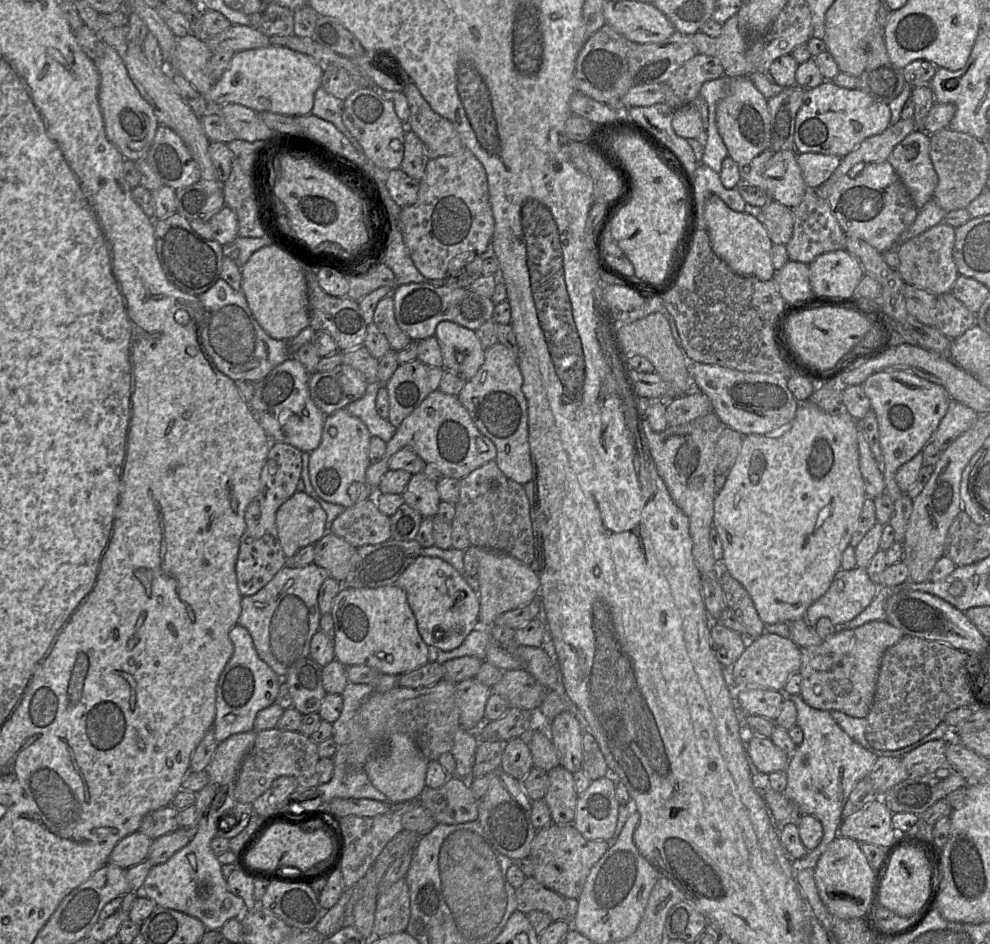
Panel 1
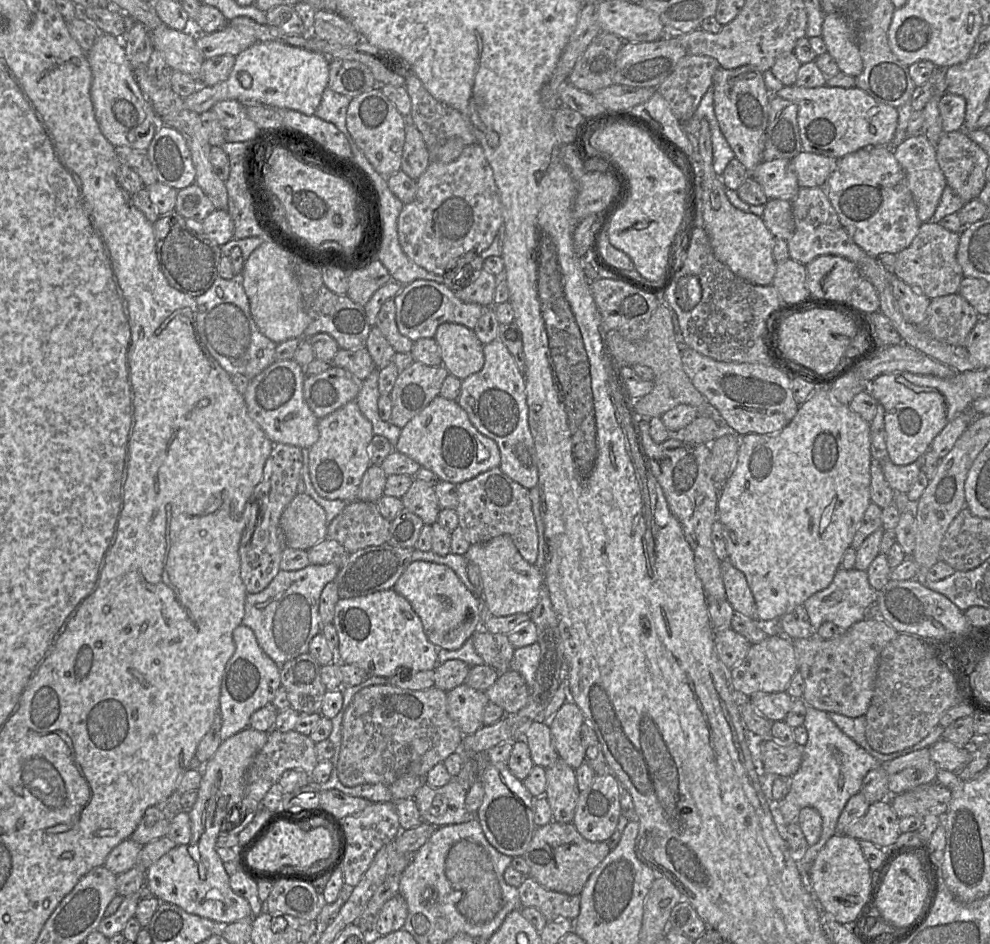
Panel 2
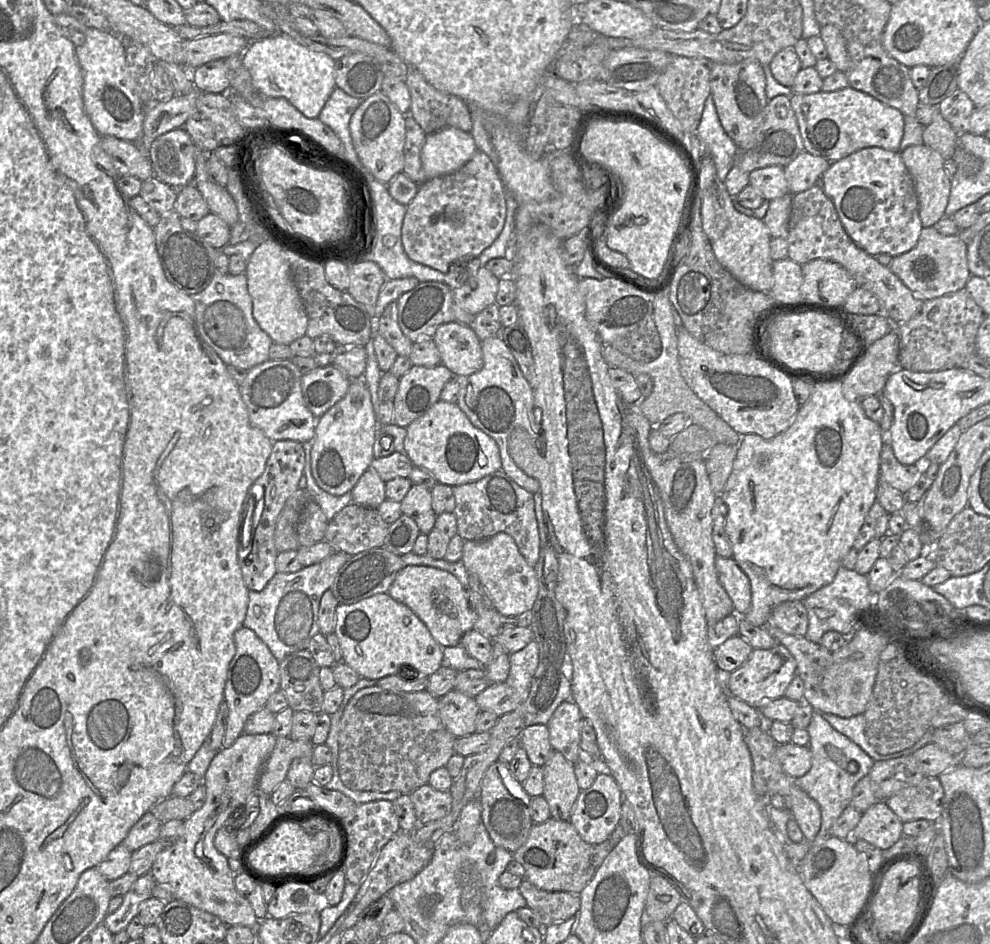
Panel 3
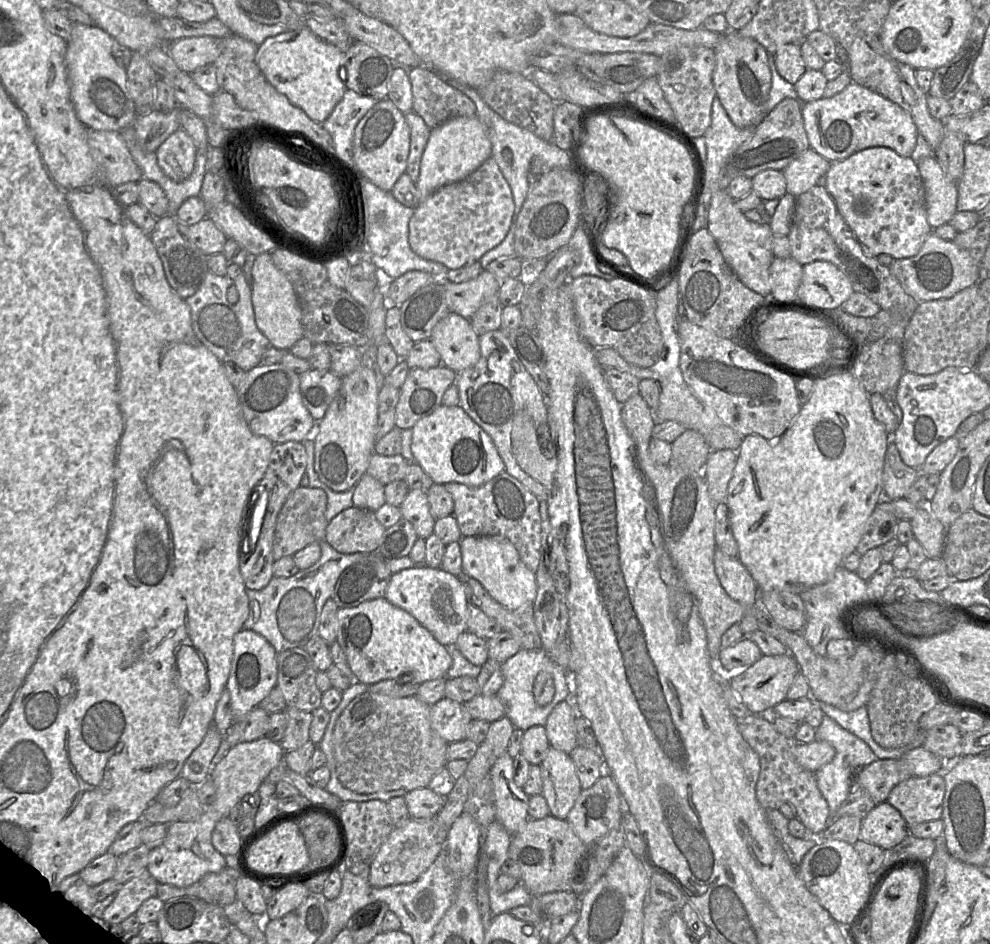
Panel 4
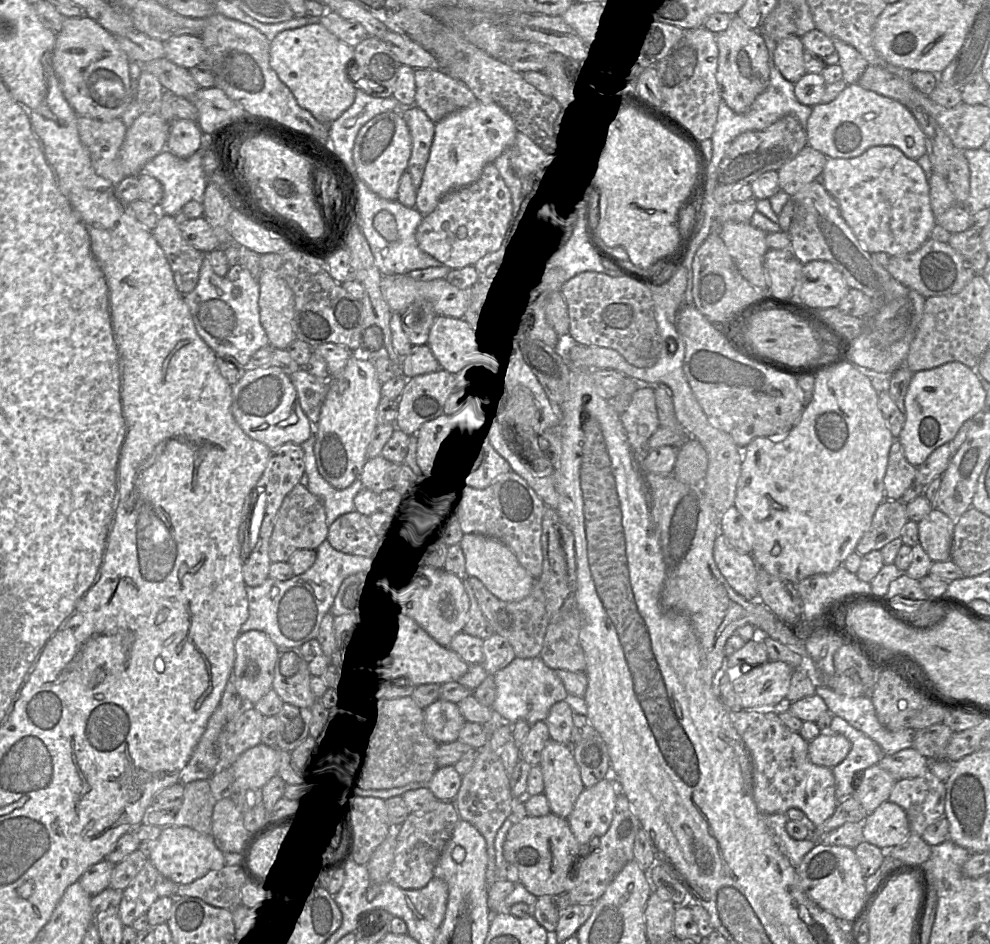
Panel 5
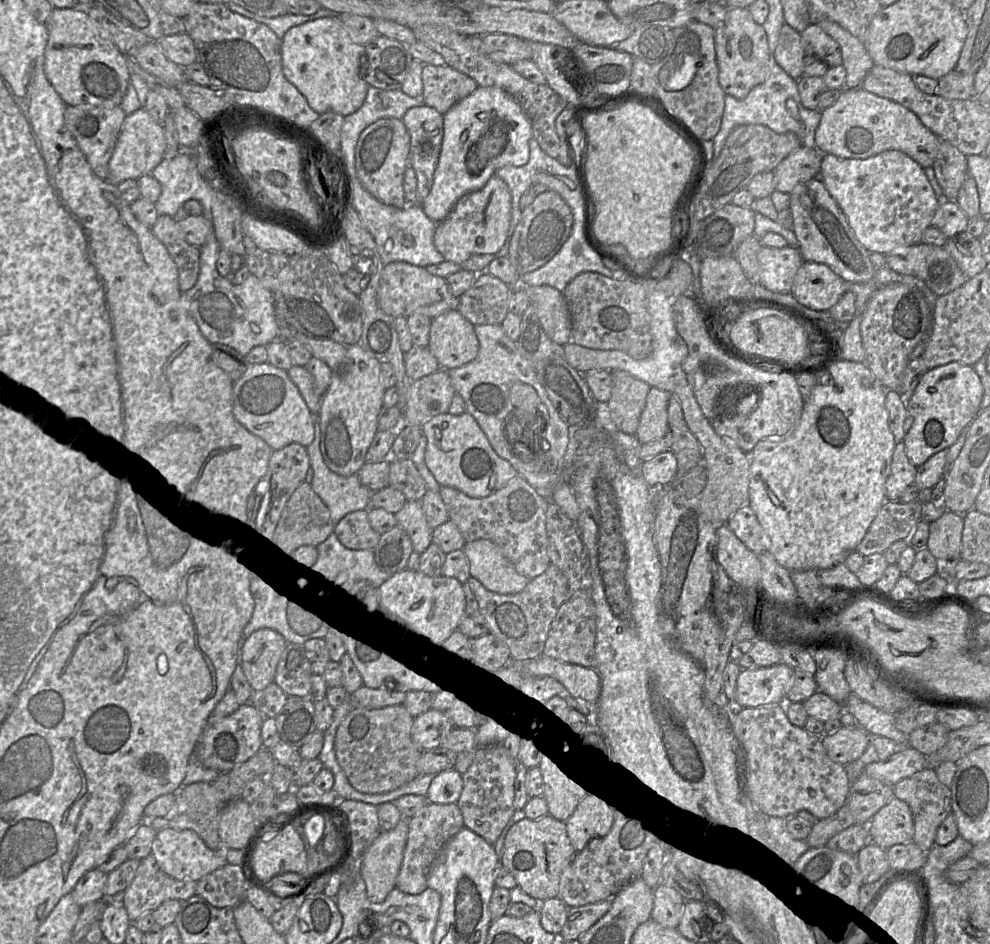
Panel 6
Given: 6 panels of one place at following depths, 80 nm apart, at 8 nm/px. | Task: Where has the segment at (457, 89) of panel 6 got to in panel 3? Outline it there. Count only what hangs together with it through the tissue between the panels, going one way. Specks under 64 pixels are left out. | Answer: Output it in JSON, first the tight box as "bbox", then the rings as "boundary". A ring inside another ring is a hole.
{"bbox":[405,67,471,135],"boundary":[[[411,67],[405,82],[411,96],[410,115],[427,135],[445,127],[471,133],[470,105],[462,98],[437,90]]]}

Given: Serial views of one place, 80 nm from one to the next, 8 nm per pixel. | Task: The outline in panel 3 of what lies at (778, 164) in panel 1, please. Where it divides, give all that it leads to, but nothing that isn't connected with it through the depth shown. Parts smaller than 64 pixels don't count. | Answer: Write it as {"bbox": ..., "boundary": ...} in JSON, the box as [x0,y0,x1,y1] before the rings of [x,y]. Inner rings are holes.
{"bbox":[749,165,789,200],"boundary":[[[771,165],[749,173],[749,184],[765,199],[773,200],[789,192],[784,166]]]}

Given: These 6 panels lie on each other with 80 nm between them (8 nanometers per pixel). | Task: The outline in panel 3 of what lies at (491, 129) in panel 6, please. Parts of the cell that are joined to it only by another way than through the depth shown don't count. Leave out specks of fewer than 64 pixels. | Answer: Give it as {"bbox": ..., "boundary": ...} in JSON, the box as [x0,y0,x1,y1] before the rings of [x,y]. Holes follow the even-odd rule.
{"bbox":[421,127,476,181],"boundary":[[[445,127],[428,134],[421,151],[423,181],[457,171],[476,151],[470,132]]]}

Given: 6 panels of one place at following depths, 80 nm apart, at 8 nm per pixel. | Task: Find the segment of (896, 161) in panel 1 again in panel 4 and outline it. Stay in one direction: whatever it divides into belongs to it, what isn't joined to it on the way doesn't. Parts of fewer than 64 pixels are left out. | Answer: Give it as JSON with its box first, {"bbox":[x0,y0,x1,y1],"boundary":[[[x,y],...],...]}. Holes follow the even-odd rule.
{"bbox":[917,155,957,229],"boundary":[[[933,155],[917,162],[924,188],[927,219],[932,229],[949,223],[957,211],[957,183],[945,173]]]}

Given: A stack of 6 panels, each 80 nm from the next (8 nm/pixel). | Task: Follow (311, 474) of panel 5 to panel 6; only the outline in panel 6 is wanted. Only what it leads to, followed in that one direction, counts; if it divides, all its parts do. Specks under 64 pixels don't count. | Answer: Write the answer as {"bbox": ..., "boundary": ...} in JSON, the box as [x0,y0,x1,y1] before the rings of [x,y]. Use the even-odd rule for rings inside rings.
{"bbox":[306,416,374,526],"boundary":[[[316,416],[314,439],[306,447],[310,468],[313,470],[309,484],[329,509],[331,521],[335,526],[350,512],[368,510],[374,492],[360,482],[358,474],[343,477],[327,467],[321,454],[320,437],[320,424]]]}

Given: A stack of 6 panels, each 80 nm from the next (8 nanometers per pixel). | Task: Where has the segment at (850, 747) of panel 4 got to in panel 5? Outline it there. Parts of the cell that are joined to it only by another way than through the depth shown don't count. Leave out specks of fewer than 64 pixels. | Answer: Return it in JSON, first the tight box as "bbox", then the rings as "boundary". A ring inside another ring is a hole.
{"bbox":[830,716,884,801],"boundary":[[[833,716],[830,731],[845,736],[851,742],[846,758],[831,768],[836,783],[835,796],[839,801],[853,794],[855,778],[865,769],[878,764],[884,754],[870,737],[839,716]]]}

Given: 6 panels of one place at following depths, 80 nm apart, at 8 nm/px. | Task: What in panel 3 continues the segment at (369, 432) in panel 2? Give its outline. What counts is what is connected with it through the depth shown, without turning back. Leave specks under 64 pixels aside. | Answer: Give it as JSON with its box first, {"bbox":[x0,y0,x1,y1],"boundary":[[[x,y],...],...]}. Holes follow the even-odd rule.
{"bbox":[311,376,377,496],"boundary":[[[364,376],[351,378],[345,396],[316,421],[311,471],[318,487],[336,496],[351,491],[374,458],[377,417]]]}

